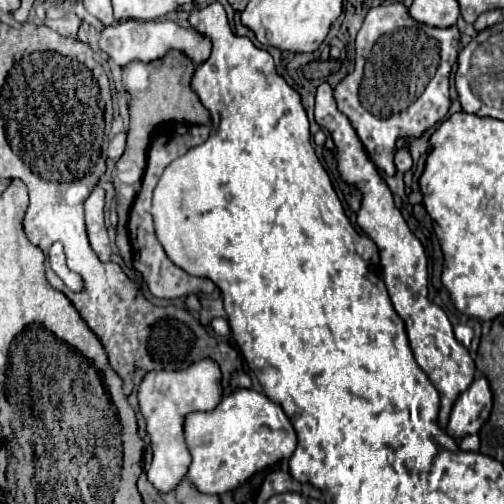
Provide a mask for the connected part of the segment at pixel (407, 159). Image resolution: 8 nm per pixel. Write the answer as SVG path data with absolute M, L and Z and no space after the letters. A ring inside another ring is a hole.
M405 144L403 148L399 148L397 152L395 152L395 166L397 166L397 170L401 170L401 172L407 172L409 168L411 168L411 154L409 154L409 144Z

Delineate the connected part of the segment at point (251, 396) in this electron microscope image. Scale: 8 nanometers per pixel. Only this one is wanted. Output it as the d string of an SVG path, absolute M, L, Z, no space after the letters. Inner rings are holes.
M237 390L225 396L211 412L195 412L185 420L185 440L193 462L187 480L205 494L235 490L253 474L289 458L297 448L297 434L283 408L255 390Z

